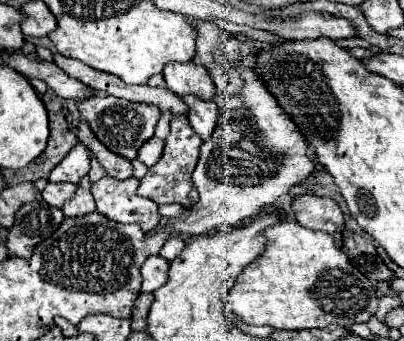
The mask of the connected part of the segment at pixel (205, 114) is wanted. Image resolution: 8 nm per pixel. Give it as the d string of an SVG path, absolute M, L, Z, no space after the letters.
M184 96L182 98L188 106L188 120L190 126L200 134L202 140L208 140L216 128L218 122L218 106L214 100L198 100L198 96Z

